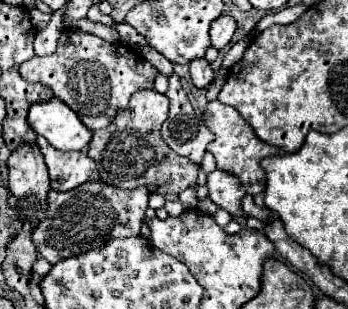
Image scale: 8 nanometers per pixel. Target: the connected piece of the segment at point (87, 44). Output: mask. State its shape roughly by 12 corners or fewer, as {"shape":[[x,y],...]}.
{"shape":[[66,28],[20,66],[90,130],[158,70],[124,42]]}

